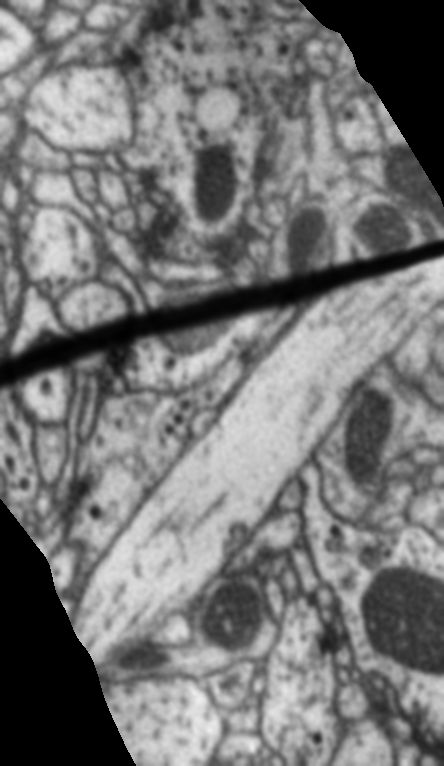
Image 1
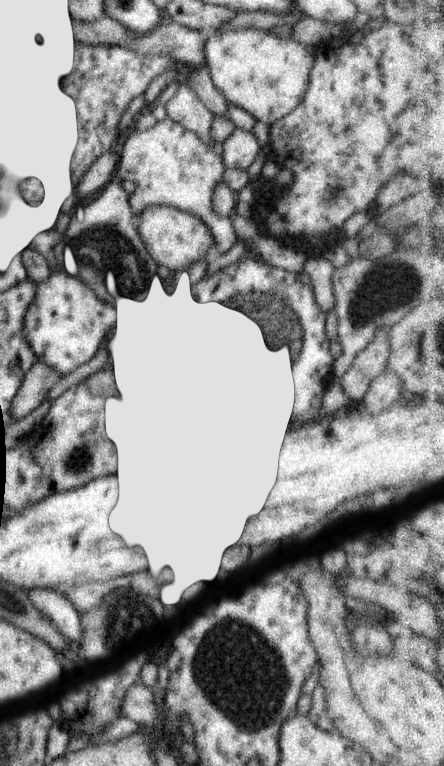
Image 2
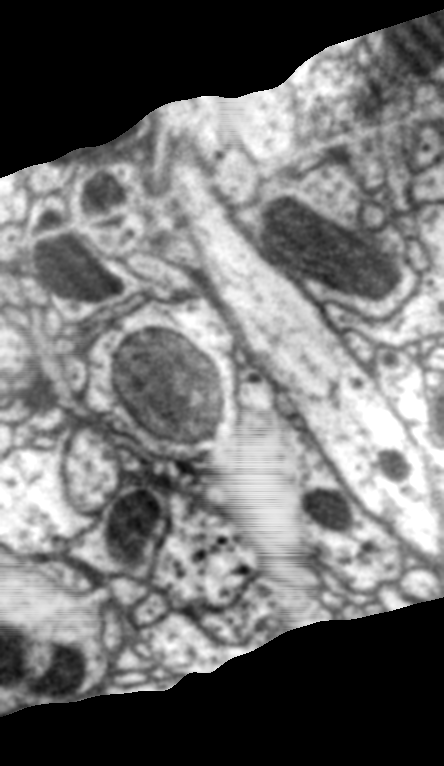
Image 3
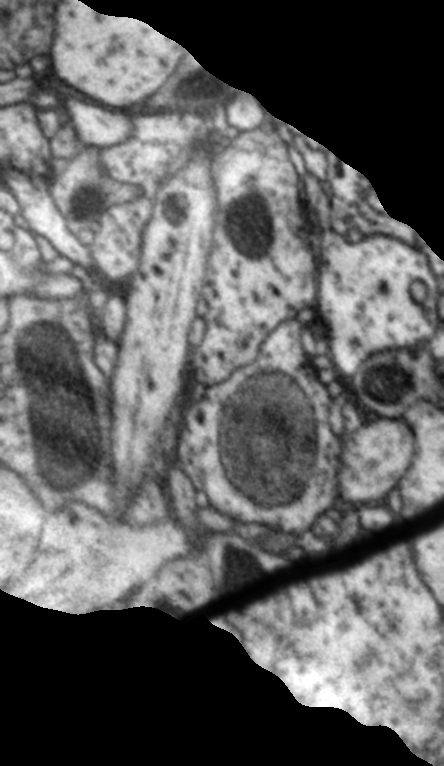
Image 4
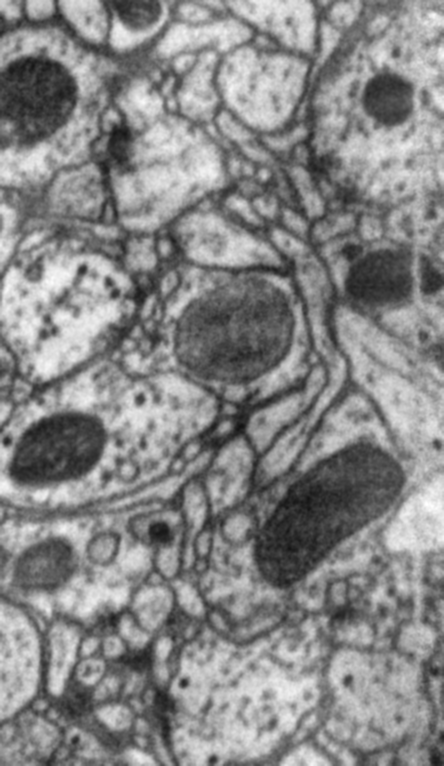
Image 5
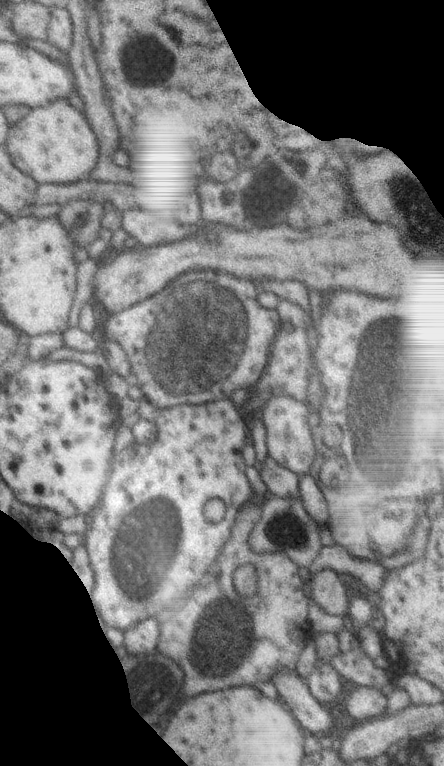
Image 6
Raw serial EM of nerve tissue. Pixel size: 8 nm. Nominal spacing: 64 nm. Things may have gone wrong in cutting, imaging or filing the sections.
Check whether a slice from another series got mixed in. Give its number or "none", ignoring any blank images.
none

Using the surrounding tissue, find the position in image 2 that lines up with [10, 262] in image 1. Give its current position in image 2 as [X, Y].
[117, 147]

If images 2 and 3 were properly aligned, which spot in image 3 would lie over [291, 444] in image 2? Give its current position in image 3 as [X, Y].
[241, 317]

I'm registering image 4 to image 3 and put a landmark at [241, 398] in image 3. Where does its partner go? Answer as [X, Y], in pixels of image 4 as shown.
[225, 369]

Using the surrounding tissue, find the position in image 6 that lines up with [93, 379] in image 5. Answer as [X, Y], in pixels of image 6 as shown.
[126, 469]

